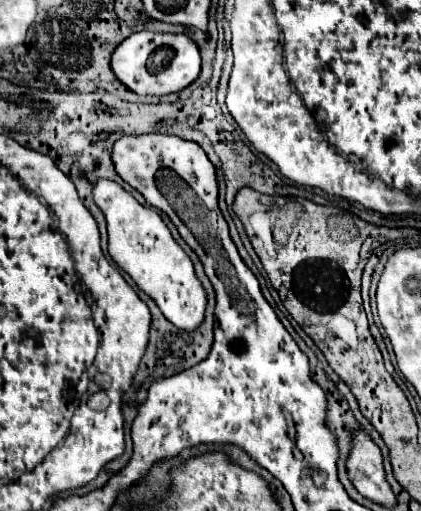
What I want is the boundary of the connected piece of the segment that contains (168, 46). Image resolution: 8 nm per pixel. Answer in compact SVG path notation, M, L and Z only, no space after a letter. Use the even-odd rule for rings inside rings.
M136 32L128 36L112 54L114 76L138 96L164 96L190 86L200 74L200 50L186 34Z

